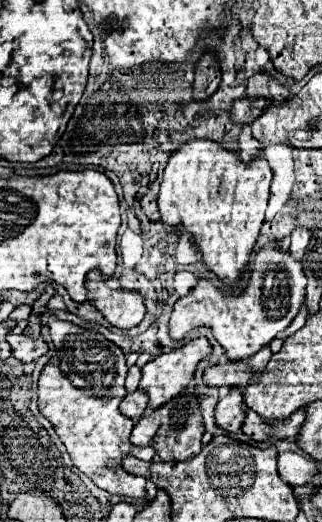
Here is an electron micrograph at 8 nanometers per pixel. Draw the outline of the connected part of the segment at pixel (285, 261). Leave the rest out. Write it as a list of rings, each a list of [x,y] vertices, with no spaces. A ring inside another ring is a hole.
[[[266,245],[266,249],[254,255],[254,271],[250,285],[242,295],[226,297],[222,289],[216,289],[208,279],[200,279],[196,289],[178,299],[170,317],[172,341],[182,341],[192,329],[210,327],[214,339],[224,347],[228,361],[244,361],[284,331],[296,317],[306,295],[306,275],[302,265],[292,259],[290,253],[282,253],[278,247]]]

